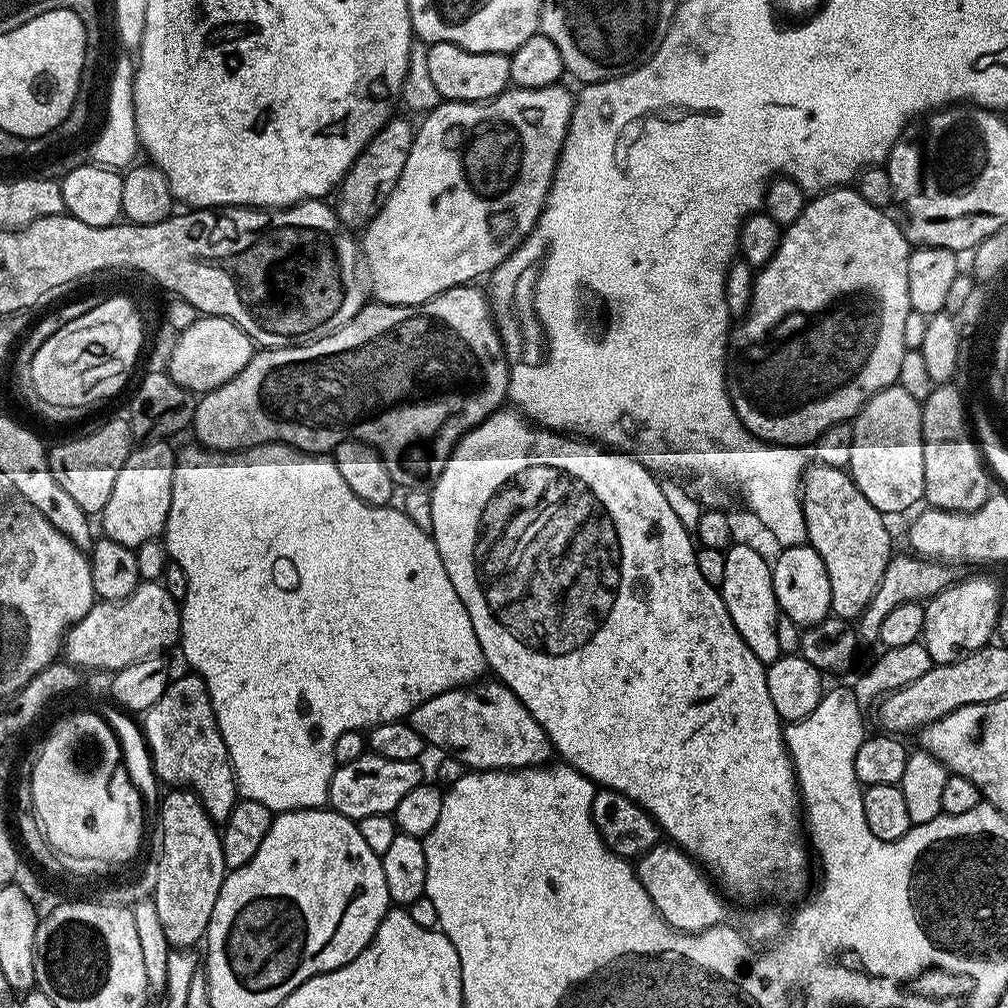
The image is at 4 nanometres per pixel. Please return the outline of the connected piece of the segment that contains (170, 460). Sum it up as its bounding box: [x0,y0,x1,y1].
[102,440,178,550]

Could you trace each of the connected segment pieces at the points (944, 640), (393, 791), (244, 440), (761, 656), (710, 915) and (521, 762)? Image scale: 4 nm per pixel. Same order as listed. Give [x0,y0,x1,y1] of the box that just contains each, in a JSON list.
[[922,580,1000,665],[328,754,424,822],[190,284,508,489],[720,543,782,666],[634,844,725,932],[406,679,554,770]]

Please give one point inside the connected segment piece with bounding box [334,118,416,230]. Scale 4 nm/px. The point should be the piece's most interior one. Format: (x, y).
(375, 172)

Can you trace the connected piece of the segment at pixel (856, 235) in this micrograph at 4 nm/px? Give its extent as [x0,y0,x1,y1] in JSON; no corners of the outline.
[726,186,912,445]

